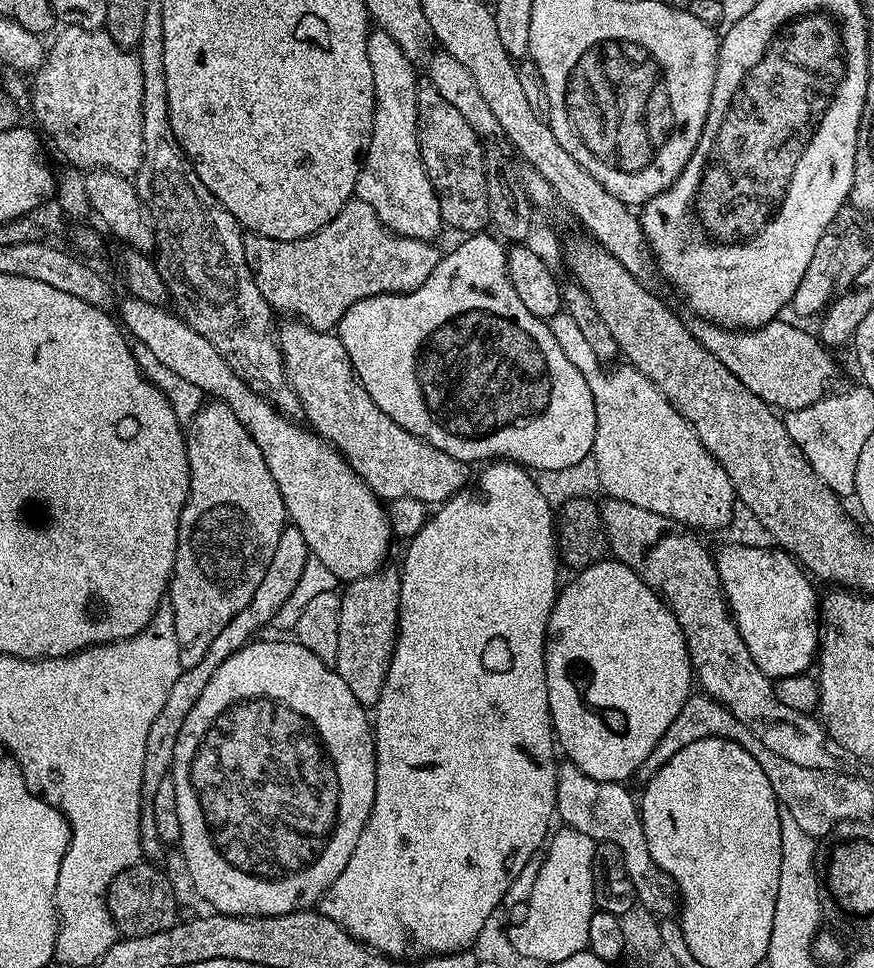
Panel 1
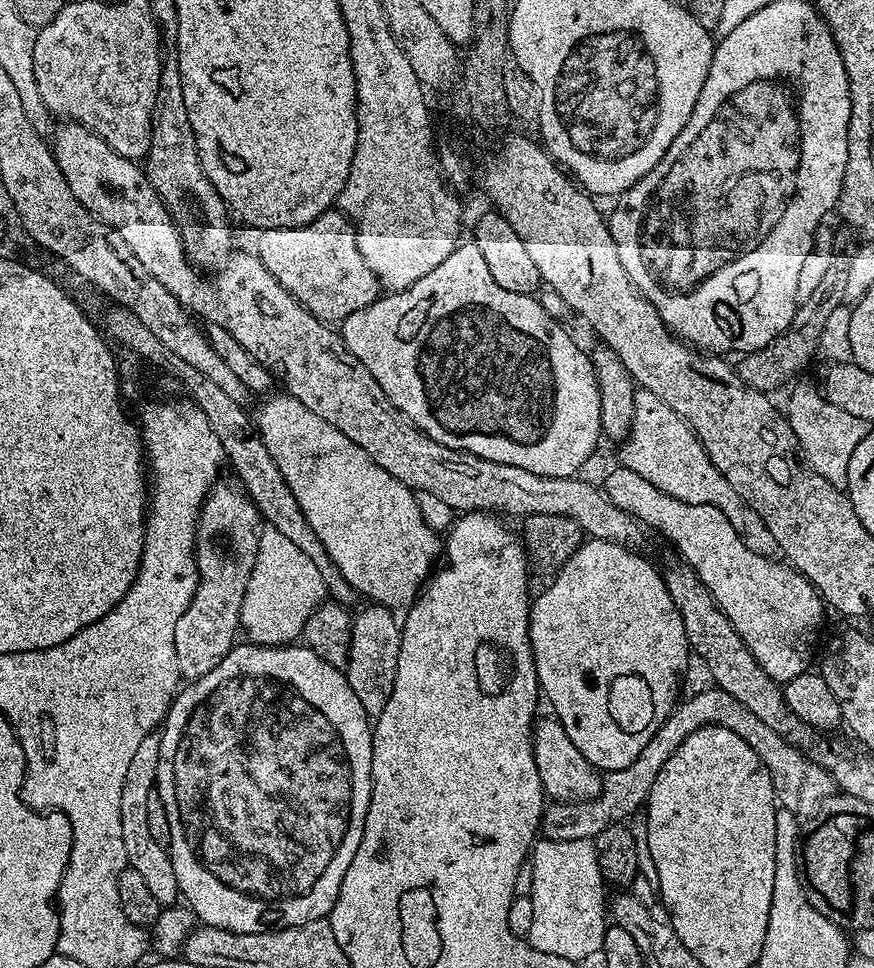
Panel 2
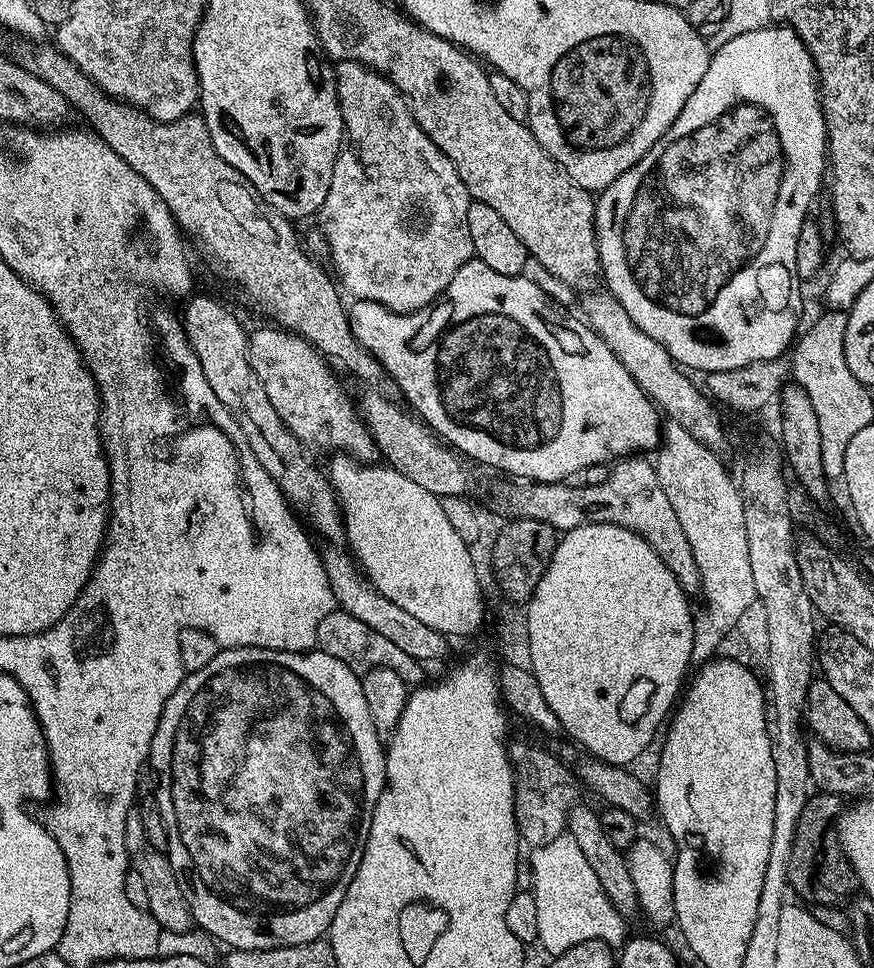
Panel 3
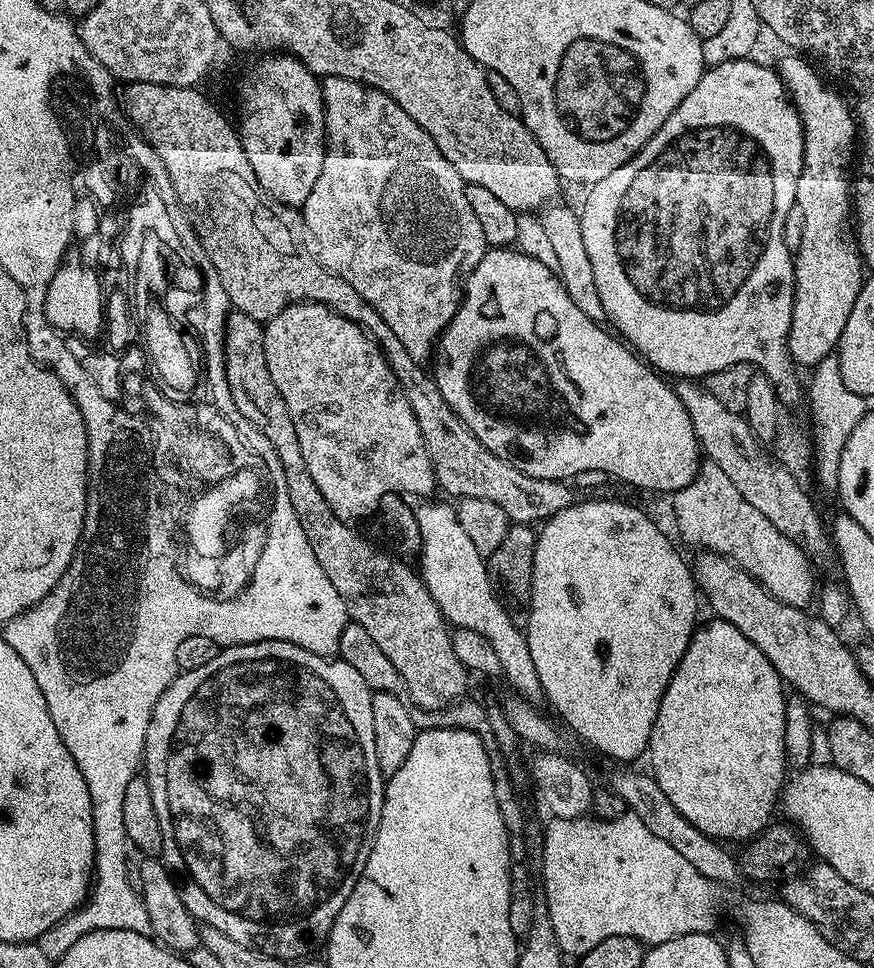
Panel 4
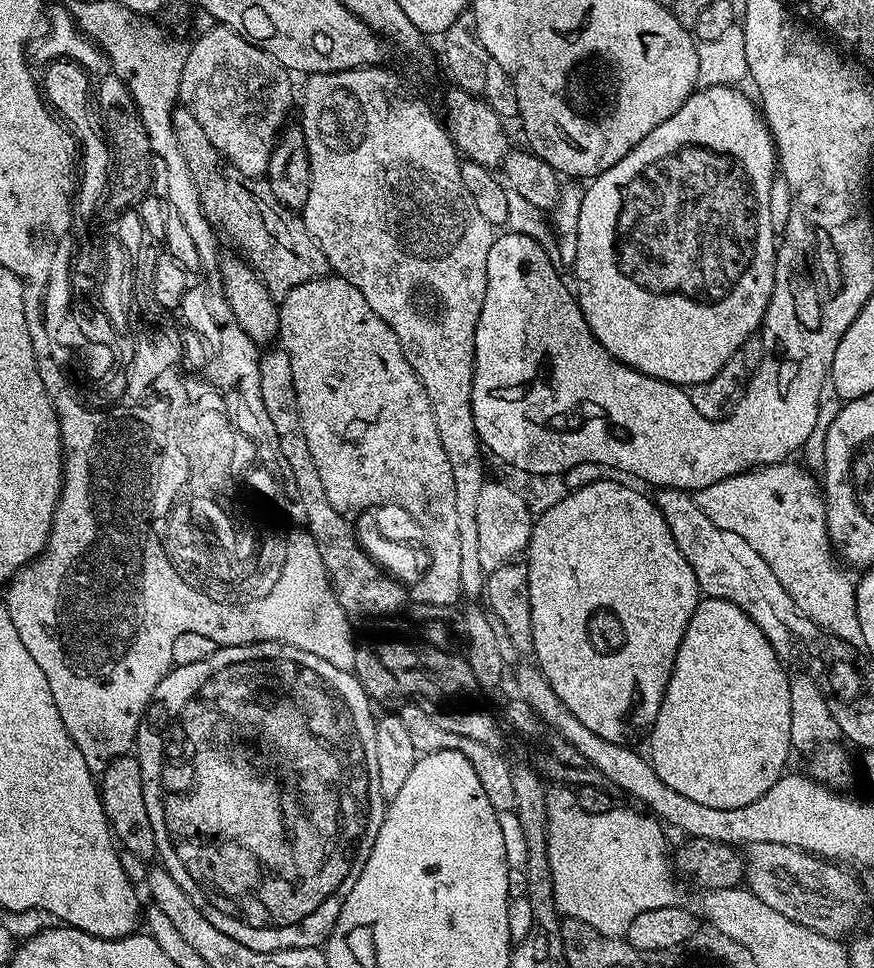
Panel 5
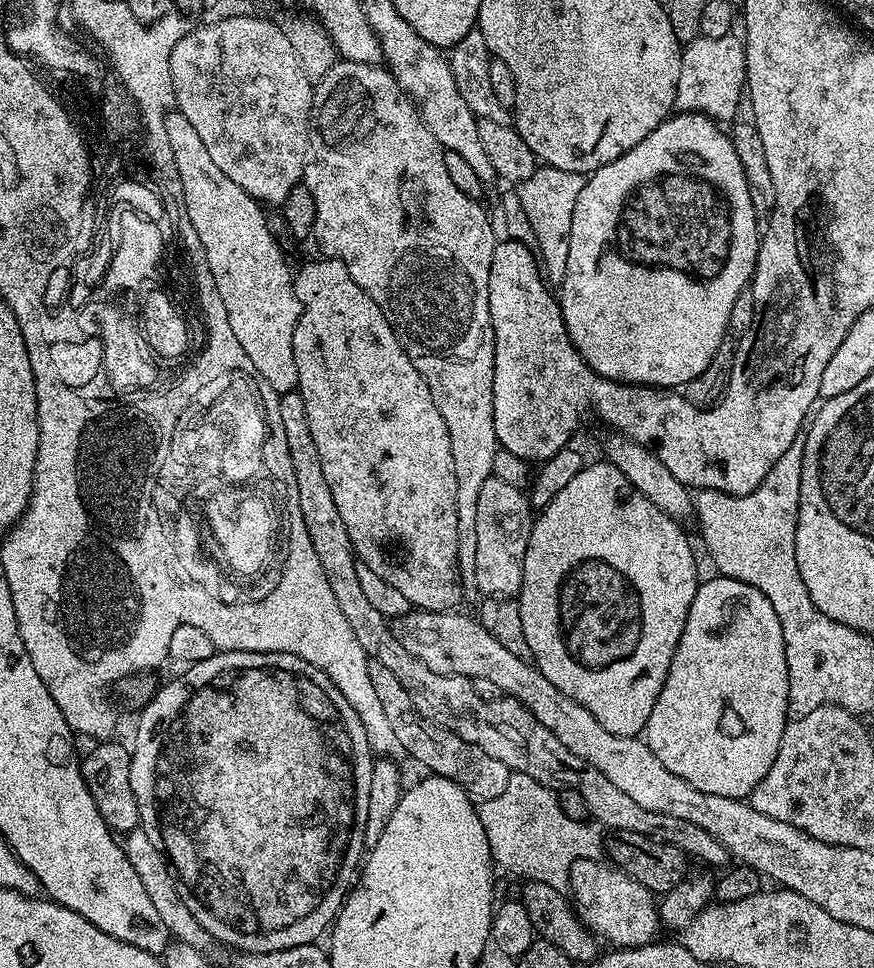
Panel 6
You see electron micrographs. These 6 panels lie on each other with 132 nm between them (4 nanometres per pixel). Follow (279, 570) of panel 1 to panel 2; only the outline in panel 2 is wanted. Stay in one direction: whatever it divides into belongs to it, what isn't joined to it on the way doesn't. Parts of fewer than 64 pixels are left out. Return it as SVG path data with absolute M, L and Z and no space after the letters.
M153 734L142 738L142 742L138 745L138 750L126 770L126 778L122 782L122 810L120 811L122 846L126 846L128 867L139 873L146 882L147 889L154 894L154 898L162 906L172 906L181 899L178 878L174 878L174 866L169 849L158 846L158 842L154 842L146 815L146 798L150 798L150 794L156 790L159 749L159 735Z

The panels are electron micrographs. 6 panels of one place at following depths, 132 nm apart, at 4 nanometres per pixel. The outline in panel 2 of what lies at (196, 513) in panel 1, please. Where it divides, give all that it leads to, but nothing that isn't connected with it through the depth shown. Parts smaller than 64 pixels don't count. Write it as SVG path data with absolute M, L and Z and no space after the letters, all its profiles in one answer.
M240 486L220 487L213 487L200 508L200 523L196 526L196 574L200 580L186 614L174 626L174 654L178 654L181 677L188 682L210 674L237 643L242 602L260 545L262 517L248 493Z

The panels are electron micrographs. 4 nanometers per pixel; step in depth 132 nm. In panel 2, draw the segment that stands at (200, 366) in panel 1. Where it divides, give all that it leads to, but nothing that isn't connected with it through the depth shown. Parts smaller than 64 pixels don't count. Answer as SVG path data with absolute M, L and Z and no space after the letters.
M287 394L271 396L254 412L256 431L266 450L270 450L278 470L282 470L282 478L286 478L294 498L298 498L298 506L302 506L314 534L318 534L318 542L322 542L342 578L346 578L361 597L369 596L369 601L393 610L411 608L434 571L436 555L439 557L442 552L441 537L426 526L422 510L418 510L416 493L398 482L394 474L386 474L386 470L382 470L362 446L350 442L342 430L330 426L326 418L318 418L318 414L306 410L298 398Z

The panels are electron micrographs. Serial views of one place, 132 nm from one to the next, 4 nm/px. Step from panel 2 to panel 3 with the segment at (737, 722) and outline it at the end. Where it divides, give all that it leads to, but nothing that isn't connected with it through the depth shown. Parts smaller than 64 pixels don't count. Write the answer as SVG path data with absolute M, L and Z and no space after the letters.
M514 740L508 744L508 757L516 779L516 829L529 849L541 848L546 842L554 842L554 838L565 835L568 811L577 803L576 795L582 788L573 769L568 769L554 753L524 740Z

